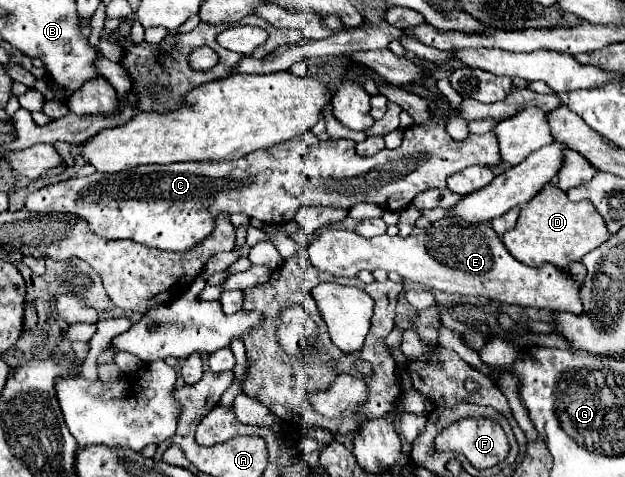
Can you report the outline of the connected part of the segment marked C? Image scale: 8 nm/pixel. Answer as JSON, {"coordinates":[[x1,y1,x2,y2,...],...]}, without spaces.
{"coordinates":[[434,114,434,122,428,126,414,124,404,130,404,140,394,150,380,150,374,156,358,156,352,140,328,140,316,146,306,146,300,138,292,138,270,150,254,150,238,160,224,162,172,162,172,164,142,164,116,174,94,172,86,178,70,178,58,184,44,186,32,192,26,200,26,210,42,214,74,214,88,224,88,228,102,238,130,238,146,246,154,246,170,252,186,252,200,244,216,228,218,214,246,214,264,224,286,224,294,220,300,206,334,206,346,208,360,202,376,204,384,210,400,212,412,204,418,192,432,188,446,188,446,178,472,164,494,166,500,162,498,142,492,132,484,136,470,134,464,142,454,142,446,132,442,118]]}

